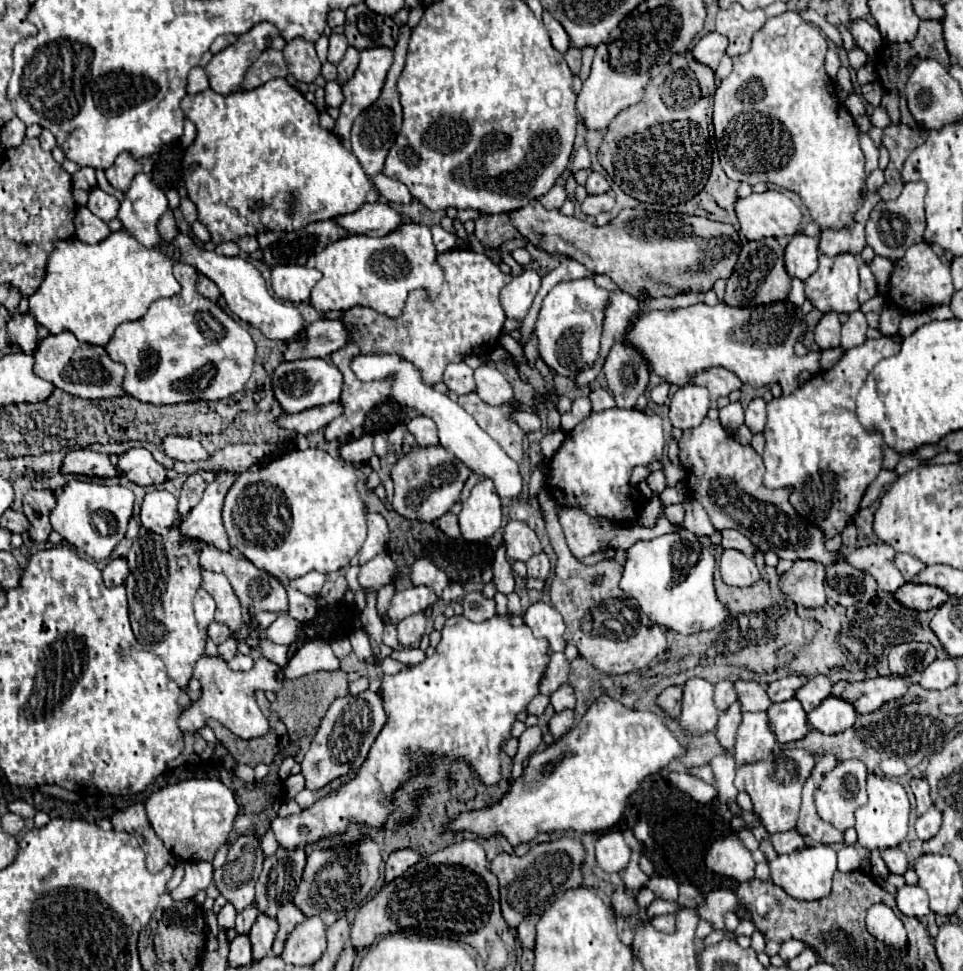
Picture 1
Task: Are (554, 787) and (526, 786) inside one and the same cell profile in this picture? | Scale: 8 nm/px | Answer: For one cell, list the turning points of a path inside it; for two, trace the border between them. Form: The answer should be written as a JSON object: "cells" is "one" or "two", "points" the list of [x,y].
{"cells":"one","points":[[540,783]]}

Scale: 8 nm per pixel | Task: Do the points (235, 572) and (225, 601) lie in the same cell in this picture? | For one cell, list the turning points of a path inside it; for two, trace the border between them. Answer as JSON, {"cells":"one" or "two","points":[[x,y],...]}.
{"cells":"two","points":[[201,569],[222,573],[228,578],[245,614]]}

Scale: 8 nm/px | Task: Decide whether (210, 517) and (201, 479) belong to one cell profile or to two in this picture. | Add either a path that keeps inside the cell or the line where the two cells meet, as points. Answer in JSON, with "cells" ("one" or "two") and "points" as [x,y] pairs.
{"cells":"two","points":[[179,517],[184,517],[188,512],[192,511],[192,508],[195,508],[200,503],[206,486],[211,484],[217,475]]}

